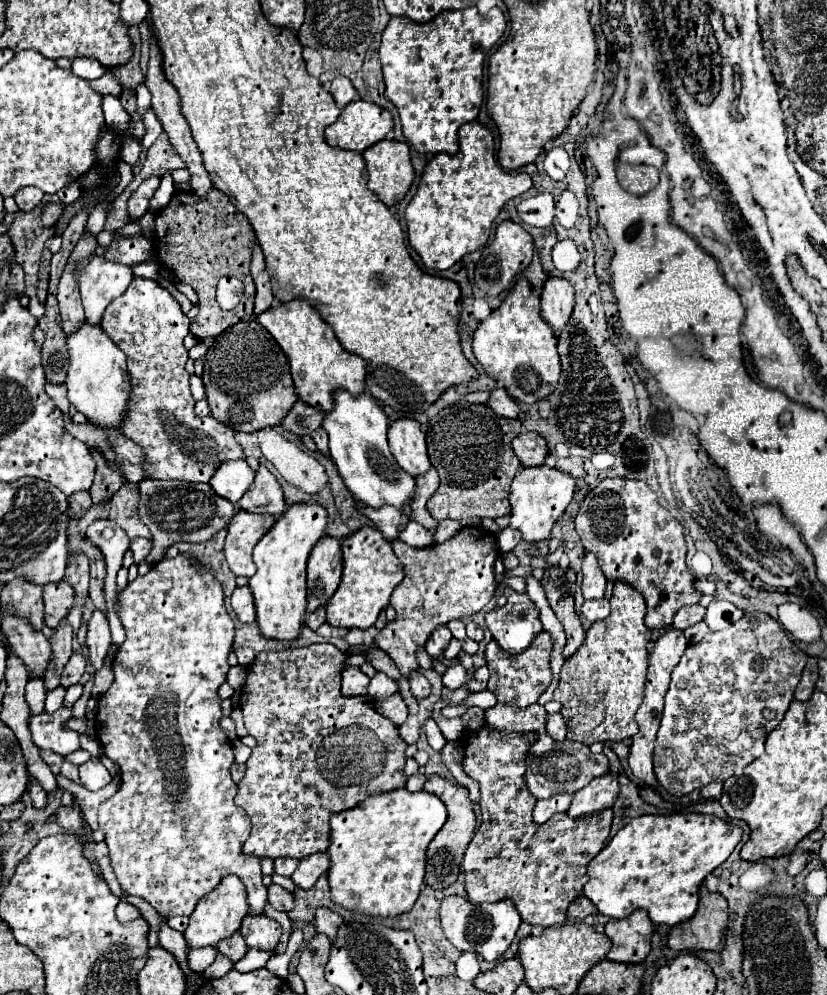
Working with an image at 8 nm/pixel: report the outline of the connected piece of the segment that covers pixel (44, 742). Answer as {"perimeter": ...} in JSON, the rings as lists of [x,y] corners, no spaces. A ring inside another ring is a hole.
{"perimeter":[[[60,708],[52,714],[32,714],[30,732],[32,740],[42,750],[54,750],[60,756],[66,756],[80,748],[80,734],[70,730],[66,722],[72,718],[72,708]]]}

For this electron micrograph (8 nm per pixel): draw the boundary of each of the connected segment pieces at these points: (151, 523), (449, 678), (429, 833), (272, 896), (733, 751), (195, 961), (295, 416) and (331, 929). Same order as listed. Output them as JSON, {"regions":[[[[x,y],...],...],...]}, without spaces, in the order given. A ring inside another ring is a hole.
{"regions":[[[[152,478],[140,482],[138,510],[140,510],[140,520],[152,532],[152,550],[148,554],[148,558],[152,560],[160,560],[162,554],[174,542],[210,540],[236,514],[234,504],[220,498],[210,484],[190,484],[190,482],[176,482],[176,480],[152,480]]],[[[452,664],[448,672],[442,676],[442,682],[450,690],[458,690],[466,682],[466,670],[462,664]]],[[[406,788],[392,790],[380,796],[372,796],[358,804],[348,812],[340,812],[332,816],[332,844],[328,848],[330,856],[330,892],[332,900],[346,910],[364,912],[370,916],[400,916],[412,910],[422,882],[424,882],[424,868],[426,868],[426,848],[438,830],[444,826],[448,818],[444,802],[428,792],[408,792]]],[[[272,884],[268,888],[268,902],[276,908],[276,910],[284,910],[290,912],[294,908],[294,896],[290,892],[286,892],[282,886]]],[[[762,612],[734,622],[734,632],[710,632],[702,642],[690,644],[672,672],[654,748],[654,772],[662,788],[674,796],[686,796],[710,782],[728,780],[736,770],[746,768],[752,760],[762,756],[766,736],[780,724],[794,700],[794,690],[806,660],[808,654],[788,638],[774,618]]],[[[188,948],[188,968],[194,972],[204,972],[216,958],[216,948]]],[[[298,400],[280,426],[286,432],[292,432],[296,436],[306,436],[306,434],[312,434],[316,428],[320,428],[322,418],[324,418],[324,412],[320,412],[318,408],[312,408],[304,400]]],[[[324,906],[316,908],[316,918],[314,918],[316,932],[326,934],[330,940],[334,940],[336,938],[336,930],[338,930],[340,924],[342,924],[342,918],[336,912],[332,912],[330,908],[324,908]]]]}

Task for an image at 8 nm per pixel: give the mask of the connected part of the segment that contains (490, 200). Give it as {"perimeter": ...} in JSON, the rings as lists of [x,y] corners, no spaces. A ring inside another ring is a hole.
{"perimeter":[[[466,122],[460,128],[460,150],[456,154],[436,154],[424,168],[420,186],[406,208],[408,240],[410,246],[420,254],[426,268],[446,270],[454,266],[464,254],[482,248],[492,232],[492,222],[508,200],[530,190],[532,180],[526,172],[506,172],[494,158],[494,134],[480,122]]]}

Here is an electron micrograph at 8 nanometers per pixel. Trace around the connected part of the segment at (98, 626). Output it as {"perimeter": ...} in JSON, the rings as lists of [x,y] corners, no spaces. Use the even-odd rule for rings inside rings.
{"perimeter":[[[94,610],[94,614],[88,620],[86,646],[88,646],[88,660],[94,664],[94,668],[102,668],[104,656],[110,648],[110,628],[106,614],[100,610]]]}

